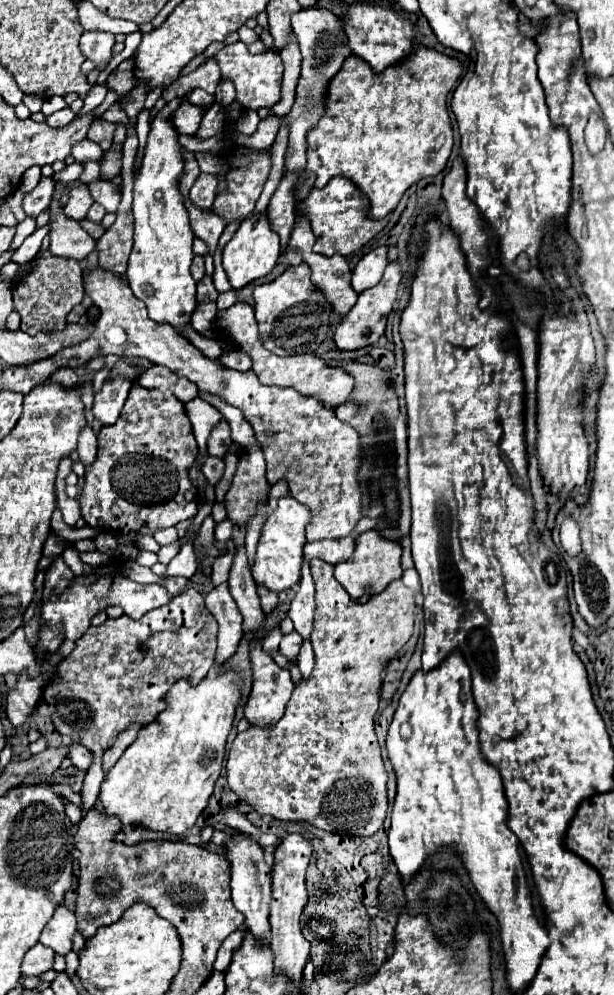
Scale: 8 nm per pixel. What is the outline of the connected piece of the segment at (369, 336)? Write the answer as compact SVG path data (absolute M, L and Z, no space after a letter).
M397 260L389 262L381 282L365 292L359 294L357 304L351 308L351 312L347 312L347 316L343 318L341 326L335 330L335 348L339 350L355 350L355 348L363 348L369 344L375 344L379 340L379 336L383 336L385 332L385 324L387 324L387 316L395 304L395 294L399 290L399 282L401 282L401 264Z

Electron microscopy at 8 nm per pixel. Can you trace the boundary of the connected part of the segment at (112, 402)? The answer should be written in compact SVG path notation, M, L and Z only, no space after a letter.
M115 378L115 380L107 380L101 392L95 394L93 416L95 420L101 422L101 426L111 426L113 422L117 422L129 390L131 390L131 382L127 378Z

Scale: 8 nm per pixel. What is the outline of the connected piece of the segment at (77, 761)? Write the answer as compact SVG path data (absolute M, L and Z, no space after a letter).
M71 742L69 744L69 758L71 758L75 768L79 768L81 772L87 772L91 768L91 762L93 762L93 752L87 750L85 746Z

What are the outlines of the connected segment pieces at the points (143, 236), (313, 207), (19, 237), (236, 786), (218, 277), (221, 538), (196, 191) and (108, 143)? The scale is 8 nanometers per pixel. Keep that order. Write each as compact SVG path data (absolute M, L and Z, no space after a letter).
M187 96L173 98L171 102L167 102L163 106L163 110L159 110L159 114L151 122L151 130L149 130L147 144L145 144L145 156L143 156L139 174L135 176L135 184L133 184L133 216L135 216L135 222L133 222L135 236L133 238L135 238L135 244L133 244L133 250L129 256L129 266L125 272L133 294L147 304L149 318L157 320L157 322L173 324L177 330L181 330L191 320L191 314L197 304L197 300L195 300L197 282L191 278L191 272L189 272L191 260L195 256L193 254L195 234L189 224L189 210L185 206L185 196L181 194L181 188L179 188L179 176L183 172L185 160L183 160L183 146L179 144L179 132L173 126L173 114L185 98Z
M343 176L331 178L323 188L313 188L309 198L305 198L305 202L301 202L301 212L309 216L313 234L317 236L313 250L323 256L333 256L333 254L349 256L351 252L355 252L363 244L367 244L389 222L389 216L385 216L383 220L369 218L367 196L351 180L347 180Z
M27 217L24 221L16 226L16 234L9 247L10 250L16 250L24 242L25 238L36 230L36 219Z
M311 560L309 566L315 580L317 602L315 628L311 634L315 668L311 678L303 680L295 688L285 714L277 722L263 728L251 726L237 734L227 758L227 782L231 790L247 800L259 814L267 814L283 822L305 820L321 830L349 836L371 836L383 826L387 814L387 772L381 760L373 716L379 708L383 670L413 634L413 590L401 580L395 580L383 592L371 596L365 604L359 604L335 580L331 564Z
M217 247L215 251L215 274L213 274L213 284L215 284L215 288L219 290L219 292L227 292L229 288L231 288L231 284L229 284L229 278L227 278L227 274L225 274L225 270L221 268L221 254L223 249Z
M219 522L217 526L215 526L215 540L217 540L217 544L221 544L221 546L227 546L227 542L229 542L229 538L231 538L231 532L233 532L233 524L229 524L229 522Z
M199 174L199 178L195 180L189 198L191 204L201 208L201 210L209 210L215 198L215 190L217 190L217 180L213 174Z
M95 120L93 126L89 128L87 138L97 142L103 150L109 150L113 146L113 132L115 132L115 124L105 120Z

